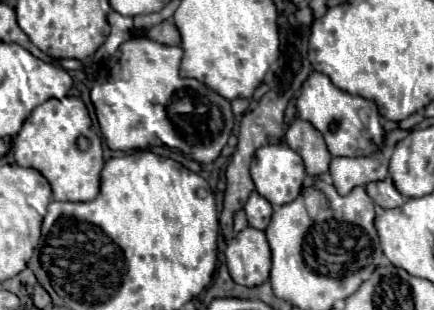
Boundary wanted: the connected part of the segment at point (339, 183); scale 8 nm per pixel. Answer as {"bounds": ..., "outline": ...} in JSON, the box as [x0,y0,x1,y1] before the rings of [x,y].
{"bounds":[330,151,388,195],"outline":[[[382,151],[370,157],[334,157],[330,163],[330,175],[336,191],[348,195],[358,185],[388,179],[388,159]]]}

